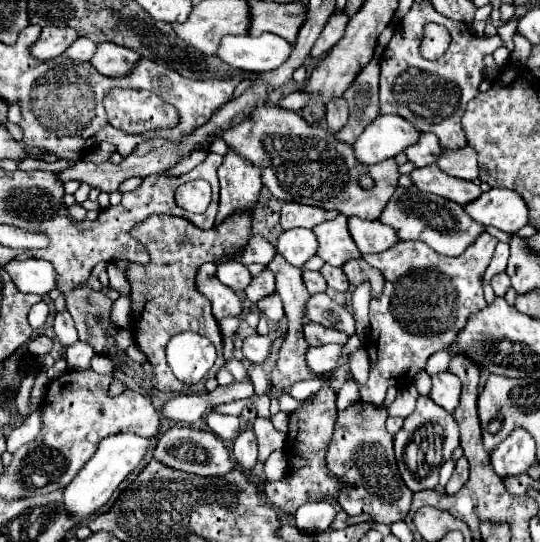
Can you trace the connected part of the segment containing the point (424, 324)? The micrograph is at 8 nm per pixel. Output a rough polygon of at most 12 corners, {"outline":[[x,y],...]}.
{"outline":[[498,240],[458,258],[424,242],[362,256],[386,278],[370,302],[370,374],[380,406],[486,306]]}

